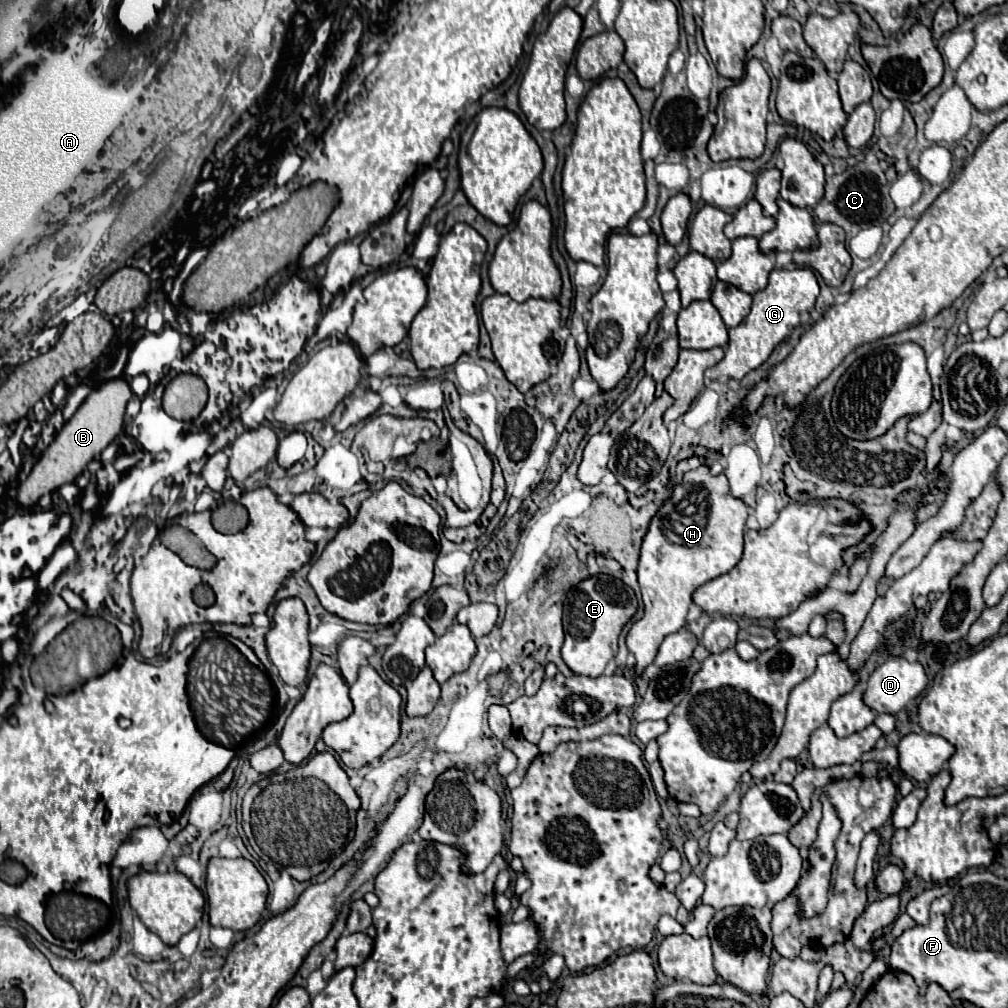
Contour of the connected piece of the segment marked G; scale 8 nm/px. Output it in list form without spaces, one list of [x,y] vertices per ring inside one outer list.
[[[797,267],[793,271],[787,269],[773,269],[769,275],[769,283],[763,291],[753,295],[751,313],[733,329],[729,329],[729,343],[725,349],[725,357],[705,371],[705,377],[715,381],[723,375],[731,379],[743,379],[749,371],[757,369],[771,351],[799,325],[799,315],[811,311],[815,299],[819,295],[819,283],[811,269]]]

